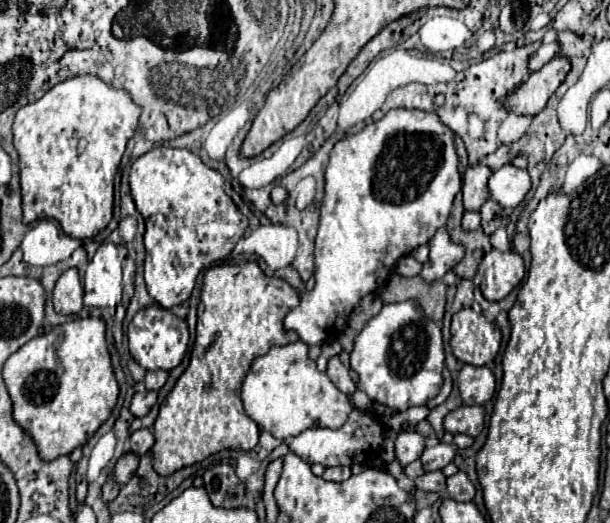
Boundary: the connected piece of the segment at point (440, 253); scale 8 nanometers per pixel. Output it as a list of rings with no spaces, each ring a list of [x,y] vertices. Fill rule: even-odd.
[[[442,227],[436,231],[436,235],[428,241],[430,257],[422,265],[422,277],[432,283],[436,279],[442,279],[446,271],[450,271],[462,257],[464,257],[464,247],[452,243],[448,231]]]

